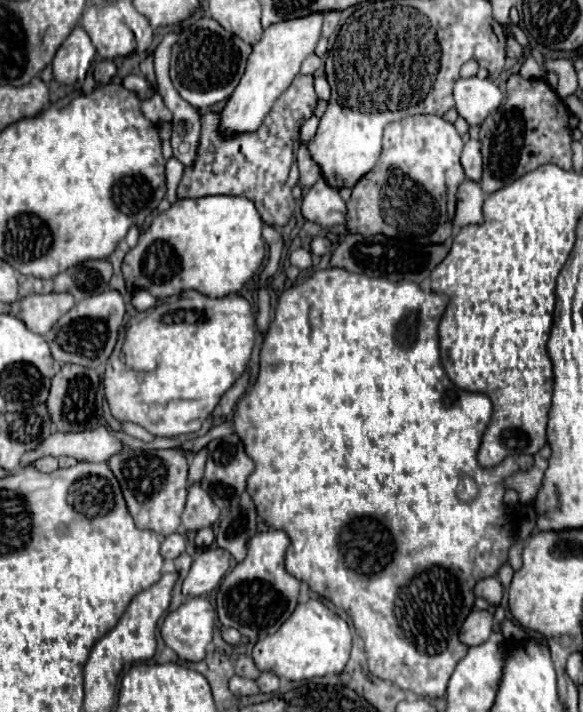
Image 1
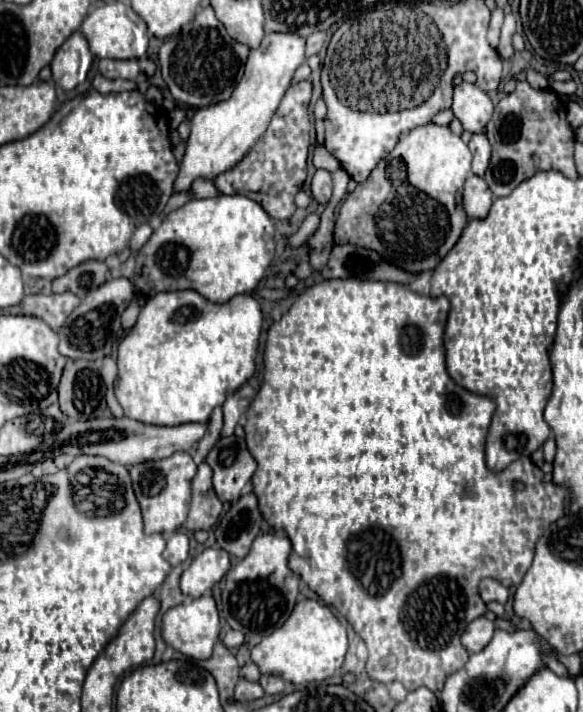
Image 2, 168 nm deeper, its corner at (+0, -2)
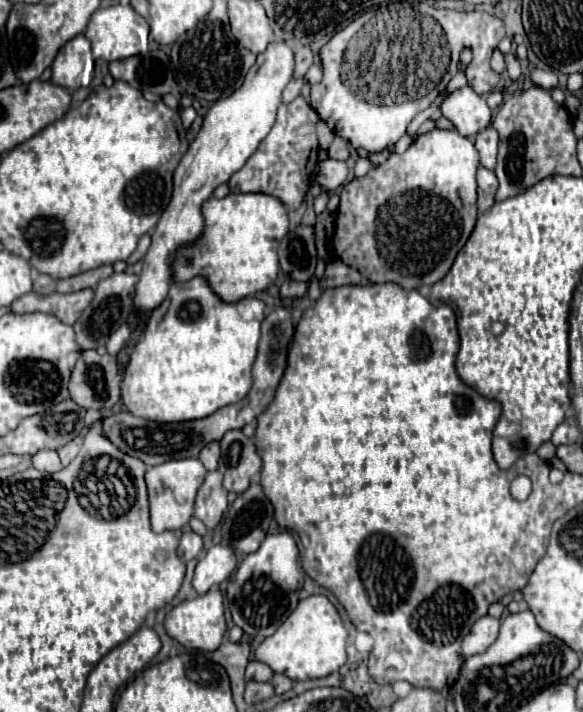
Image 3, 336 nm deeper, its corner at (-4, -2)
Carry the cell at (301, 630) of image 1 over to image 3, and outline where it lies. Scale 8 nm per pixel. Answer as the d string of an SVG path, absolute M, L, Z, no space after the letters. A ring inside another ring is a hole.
M311 595L299 601L297 609L287 617L287 621L255 649L255 659L269 665L273 673L283 673L293 681L307 681L339 671L347 659L345 645L347 629L343 627L333 603L325 595Z

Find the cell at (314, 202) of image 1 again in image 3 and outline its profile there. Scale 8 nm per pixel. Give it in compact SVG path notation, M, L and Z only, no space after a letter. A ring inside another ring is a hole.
M325 159L323 163L319 163L319 171L317 171L317 183L327 191L335 191L347 177L347 165L345 161L335 161L335 159Z

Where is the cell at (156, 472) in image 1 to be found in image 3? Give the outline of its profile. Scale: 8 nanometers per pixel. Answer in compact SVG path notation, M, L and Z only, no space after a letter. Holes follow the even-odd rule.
M199 459L165 461L163 465L155 465L145 471L145 483L147 483L149 507L151 507L151 527L155 533L179 531L185 523L189 523L189 519L193 517L195 495L205 475L207 475L207 469Z

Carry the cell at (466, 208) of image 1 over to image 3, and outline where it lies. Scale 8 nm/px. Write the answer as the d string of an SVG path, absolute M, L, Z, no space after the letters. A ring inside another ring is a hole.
M479 167L477 171L477 209L479 213L485 213L495 203L495 191L497 191L497 177L493 171Z

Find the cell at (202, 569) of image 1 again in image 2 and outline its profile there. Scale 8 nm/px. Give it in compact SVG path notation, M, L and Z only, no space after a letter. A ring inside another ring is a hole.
M209 547L203 553L199 553L189 569L181 575L181 591L189 597L201 597L207 589L211 589L215 583L223 579L223 575L229 571L231 561L229 553L219 547Z

